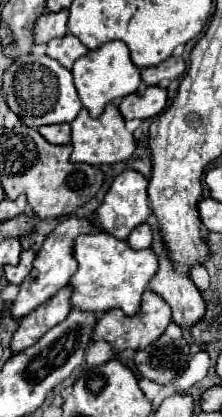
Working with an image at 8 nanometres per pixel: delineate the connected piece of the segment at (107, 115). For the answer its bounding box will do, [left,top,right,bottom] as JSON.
[71,102,135,166]

